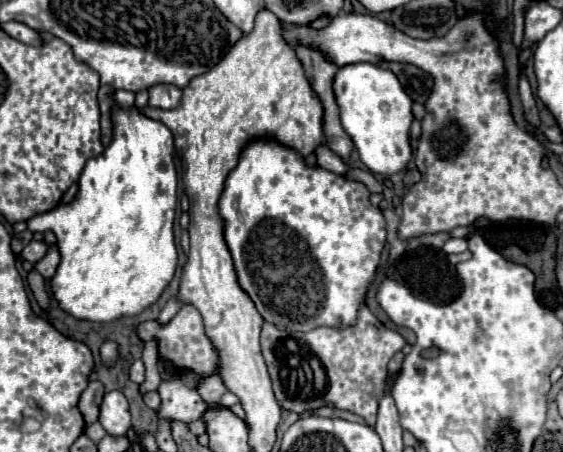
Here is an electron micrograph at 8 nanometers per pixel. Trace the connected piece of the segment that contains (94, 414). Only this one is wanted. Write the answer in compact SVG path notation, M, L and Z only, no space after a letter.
M91 381L87 385L87 389L81 393L79 397L79 411L85 419L87 425L93 425L99 417L99 405L101 405L101 399L103 399L103 385L99 381Z

